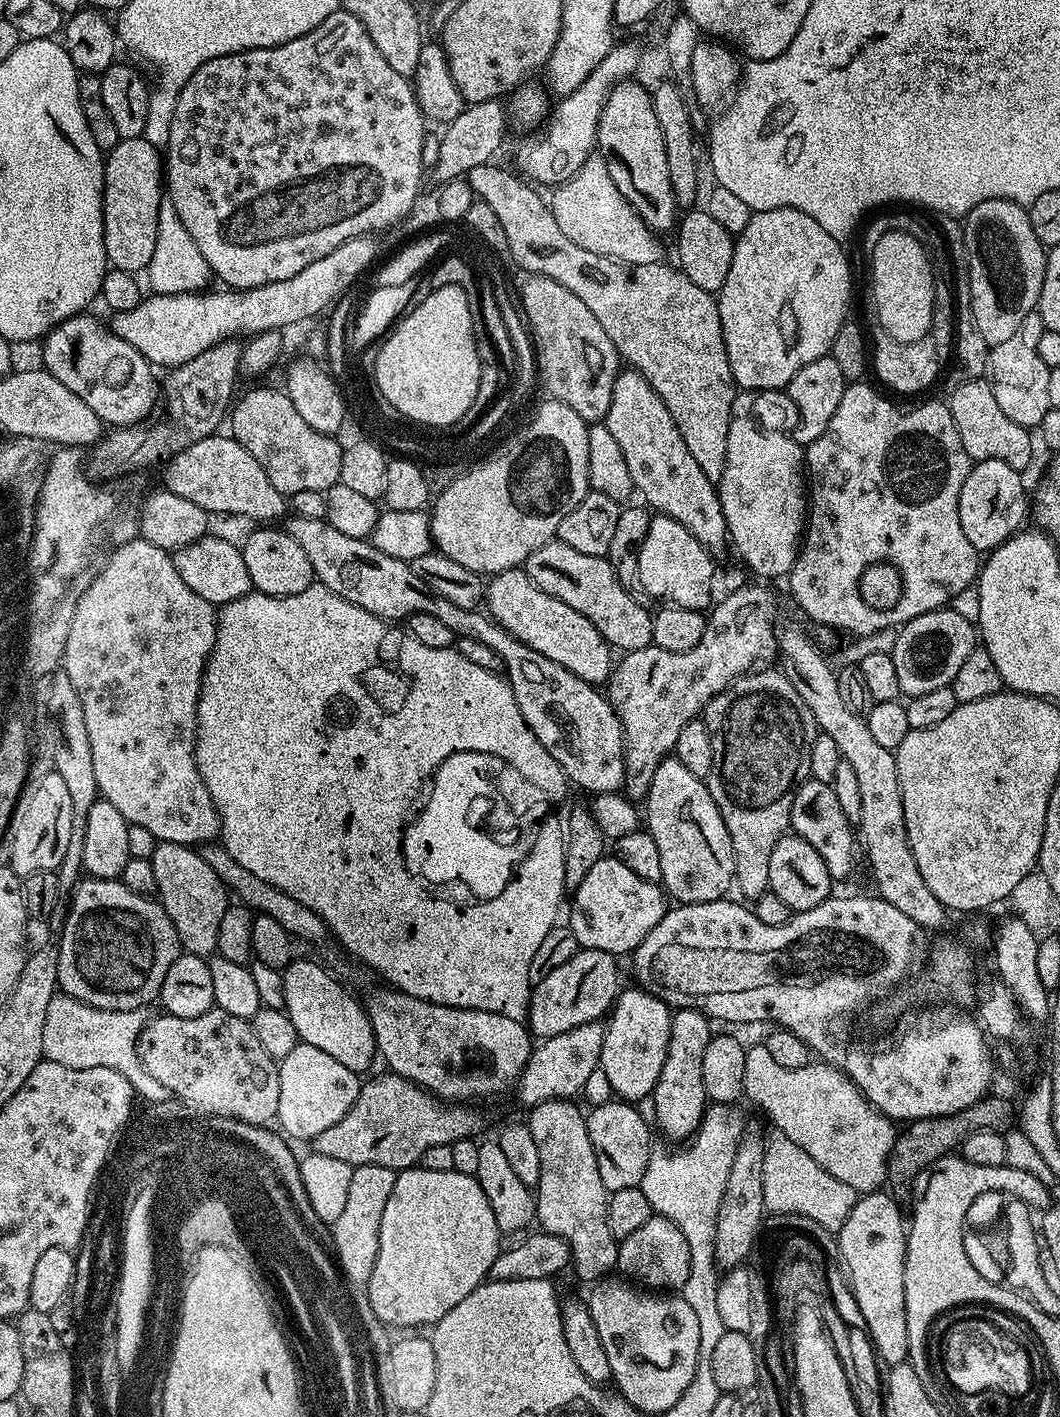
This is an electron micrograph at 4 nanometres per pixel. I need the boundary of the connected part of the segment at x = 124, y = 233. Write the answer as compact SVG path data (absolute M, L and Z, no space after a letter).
M143 136L130 138L129 140L119 140L117 145L107 153L104 162L104 241L106 242L106 254L108 255L109 265L118 270L126 270L133 274L140 274L147 269L150 258L154 254L154 238L158 234L158 210L160 209L161 200L166 196L166 168L162 163L161 149L155 148L149 140Z

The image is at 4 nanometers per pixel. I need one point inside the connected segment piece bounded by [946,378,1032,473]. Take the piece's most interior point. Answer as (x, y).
(987, 433)

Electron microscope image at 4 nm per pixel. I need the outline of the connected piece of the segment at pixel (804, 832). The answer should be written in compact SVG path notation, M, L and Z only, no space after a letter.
M811 778L804 780L794 794L790 818L791 831L806 842L810 842L810 846L814 846L818 854L822 854L822 862L826 862L826 870L830 870L833 881L840 882L855 870L858 836L854 831L853 821L842 811L842 805L839 804L831 784Z

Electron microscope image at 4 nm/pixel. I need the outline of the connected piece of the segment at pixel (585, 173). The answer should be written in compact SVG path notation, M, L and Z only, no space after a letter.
M594 154L580 167L571 179L559 185L550 196L550 207L555 221L566 238L594 254L602 254L621 264L652 265L664 259L661 240L652 232L630 202L622 195L606 162Z

